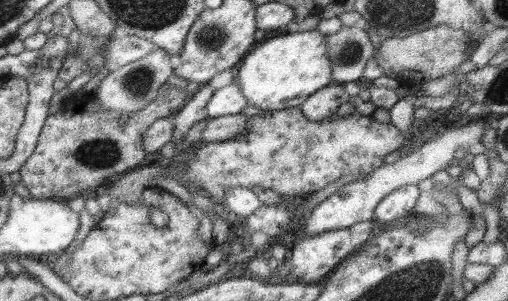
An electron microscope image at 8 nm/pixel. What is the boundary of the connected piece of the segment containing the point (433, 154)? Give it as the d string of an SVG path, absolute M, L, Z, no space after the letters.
M472 118L472 122L456 128L446 130L438 138L429 137L424 143L414 147L410 153L398 158L391 164L382 164L368 174L366 180L352 181L326 197L310 212L310 216L303 223L304 236L316 236L320 232L330 232L348 228L357 222L367 221L373 218L374 208L392 190L406 186L406 184L418 184L420 180L428 178L439 169L448 167L448 162L454 158L454 150L466 150L468 154L489 154L488 150L481 145L481 139L485 132L484 124L489 124L486 118Z

